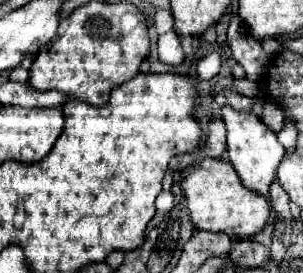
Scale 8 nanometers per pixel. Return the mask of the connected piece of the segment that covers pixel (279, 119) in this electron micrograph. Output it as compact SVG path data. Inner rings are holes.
M264 102L264 118L262 122L272 130L272 132L280 132L282 126L284 126L284 116L282 116L282 110L278 110L276 104L272 102Z

